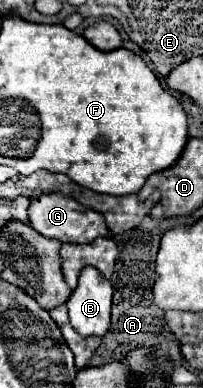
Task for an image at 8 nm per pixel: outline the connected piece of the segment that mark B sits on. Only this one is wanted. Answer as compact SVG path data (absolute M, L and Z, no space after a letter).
M87 266L79 276L79 286L67 300L71 326L83 336L103 338L111 328L111 282L97 272L97 268Z

